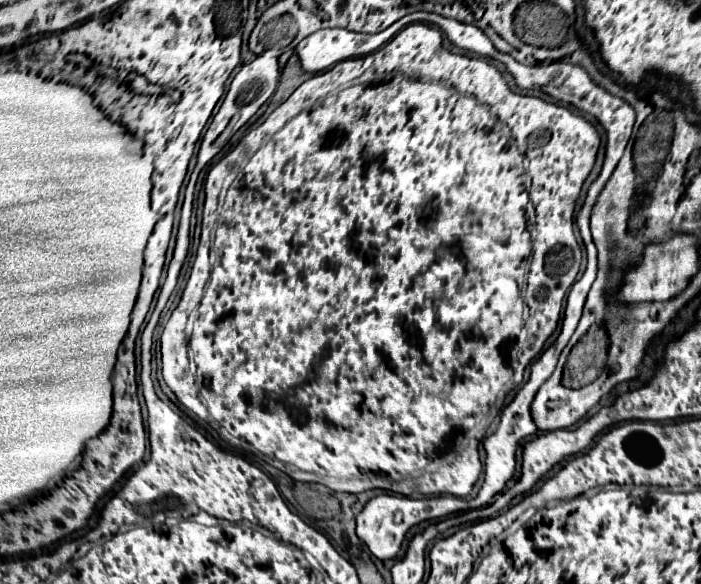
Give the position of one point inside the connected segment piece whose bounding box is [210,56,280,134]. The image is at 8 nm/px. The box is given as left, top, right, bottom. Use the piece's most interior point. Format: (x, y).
(253, 85)

